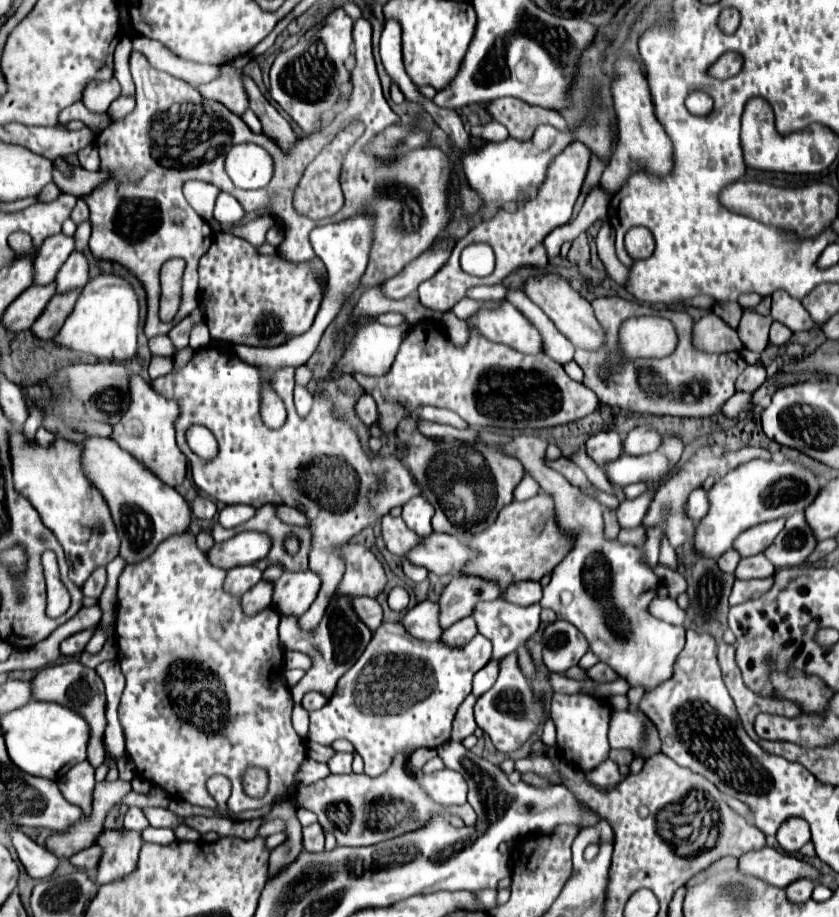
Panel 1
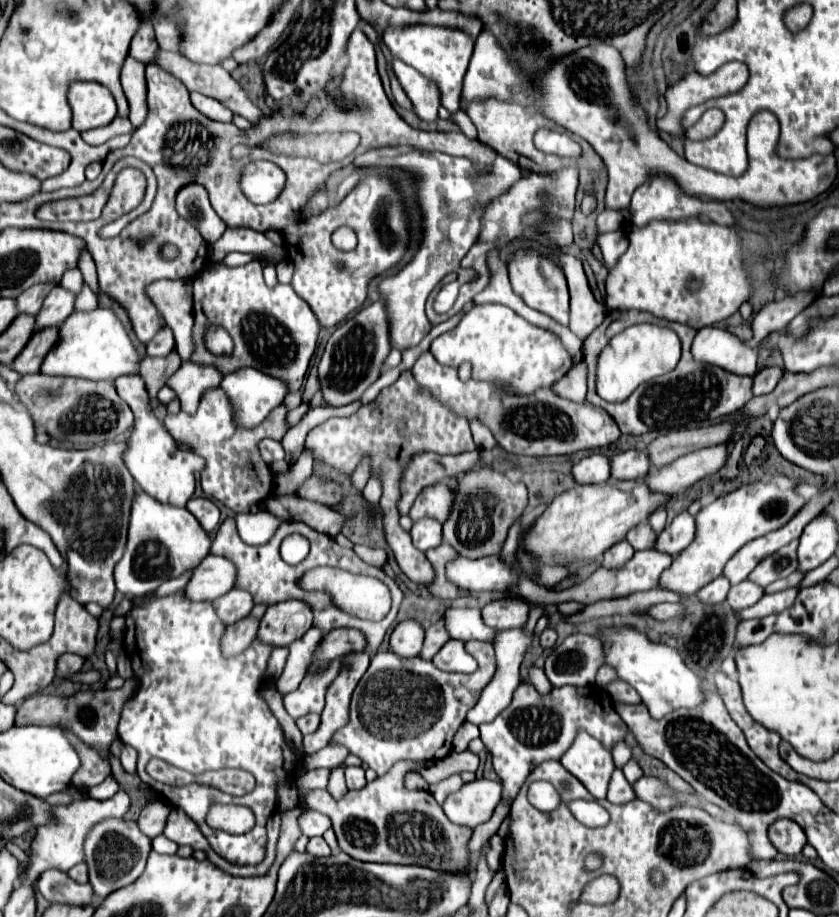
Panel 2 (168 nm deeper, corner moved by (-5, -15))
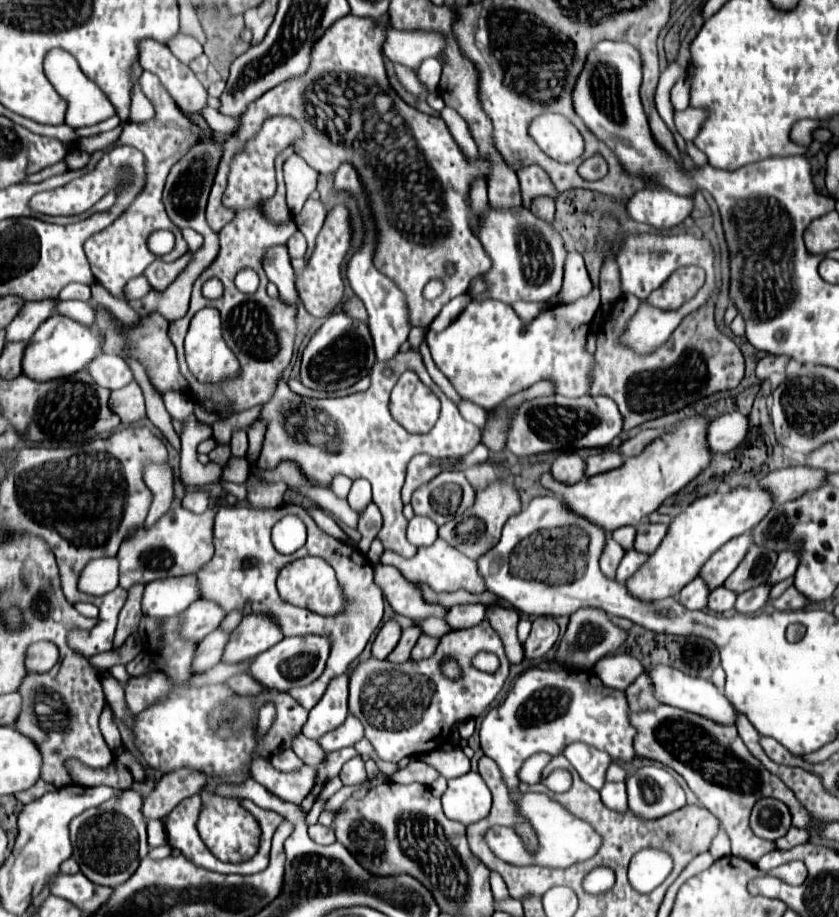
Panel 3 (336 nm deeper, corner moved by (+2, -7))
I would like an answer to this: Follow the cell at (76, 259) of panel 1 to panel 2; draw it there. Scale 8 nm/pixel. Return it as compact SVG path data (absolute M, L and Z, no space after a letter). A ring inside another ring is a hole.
M60 285L54 287L44 299L40 313L36 315L34 331L46 329L46 327L60 327L66 321L66 317L74 311L74 301L76 297L70 291L62 289Z

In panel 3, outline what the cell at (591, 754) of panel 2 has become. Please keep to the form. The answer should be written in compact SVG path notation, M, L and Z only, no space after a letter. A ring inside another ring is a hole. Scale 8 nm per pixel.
M573 743L565 747L563 755L569 759L569 763L575 767L579 777L593 789L601 789L605 783L605 773L613 759L605 755L603 751L597 751L595 747L589 747L585 743Z

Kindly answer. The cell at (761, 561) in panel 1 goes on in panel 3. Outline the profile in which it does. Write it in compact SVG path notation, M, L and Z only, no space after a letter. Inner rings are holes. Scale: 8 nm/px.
M721 585L721 587L711 591L711 595L709 595L709 609L715 611L715 613L725 613L725 611L733 609L735 601L737 601L737 593L729 591L725 585Z

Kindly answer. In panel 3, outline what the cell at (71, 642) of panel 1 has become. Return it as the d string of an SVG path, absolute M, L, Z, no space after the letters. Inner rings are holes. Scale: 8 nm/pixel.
M39 641L29 647L29 655L27 655L25 665L29 671L43 673L43 671L49 671L57 661L59 661L57 645L49 643L49 641Z

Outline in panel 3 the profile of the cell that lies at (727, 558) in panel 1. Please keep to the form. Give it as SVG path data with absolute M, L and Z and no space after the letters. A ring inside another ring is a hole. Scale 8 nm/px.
M695 577L681 593L679 593L679 601L687 607L687 609L705 609L707 601L709 601L709 587L703 583L701 577Z

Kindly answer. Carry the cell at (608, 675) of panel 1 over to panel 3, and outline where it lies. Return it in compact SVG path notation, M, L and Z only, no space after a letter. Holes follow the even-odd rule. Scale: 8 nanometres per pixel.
M639 675L627 689L625 689L625 695L627 695L627 703L631 707L631 711L641 711L641 709L651 709L651 707L657 707L657 699L653 697L653 691L651 691L651 681L647 675Z

